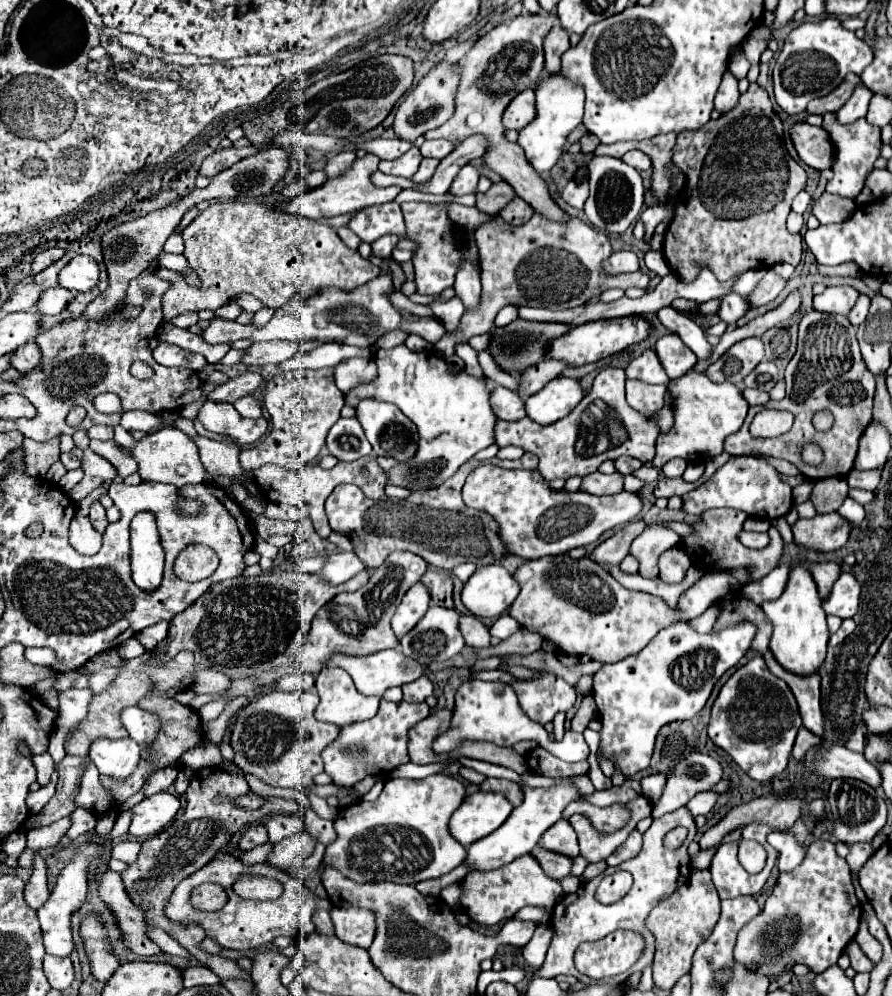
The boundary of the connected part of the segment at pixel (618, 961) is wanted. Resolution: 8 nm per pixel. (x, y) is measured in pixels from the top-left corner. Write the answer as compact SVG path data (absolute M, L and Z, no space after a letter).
M617 930L599 942L585 942L575 954L581 974L601 980L629 970L643 952L643 938L637 932Z

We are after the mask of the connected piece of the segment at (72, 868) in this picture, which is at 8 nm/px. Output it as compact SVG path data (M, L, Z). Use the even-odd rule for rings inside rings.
M85 846L81 848L73 862L69 862L61 874L59 874L59 880L57 880L57 886L55 890L51 892L49 900L45 902L43 908L37 910L37 918L39 918L39 924L41 924L41 930L43 930L43 940L45 940L45 950L47 954L53 954L53 956L69 956L73 952L73 938L71 938L71 914L83 904L85 900L85 892L87 892L87 866L93 858L97 858L101 854L101 850L97 846Z

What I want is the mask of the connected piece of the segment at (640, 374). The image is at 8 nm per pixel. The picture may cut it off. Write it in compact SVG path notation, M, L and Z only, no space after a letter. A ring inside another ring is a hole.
M645 350L639 358L635 358L625 368L625 374L627 374L629 380L641 380L645 384L665 384L665 382L669 382L663 366L659 364L655 350Z

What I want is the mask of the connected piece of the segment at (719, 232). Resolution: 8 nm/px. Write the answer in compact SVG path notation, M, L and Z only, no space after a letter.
M749 84L749 90L745 94L741 94L739 98L739 104L723 114L721 118L717 120L709 120L701 130L685 130L677 136L677 146L673 150L673 162L679 162L679 170L687 176L687 182L681 190L681 196L675 198L675 218L671 220L667 232L665 232L665 240L663 240L663 254L669 262L669 268L681 278L681 280L695 280L695 276L699 274L699 268L701 266L709 266L713 268L713 272L717 274L717 280L725 282L725 280L731 280L747 270L761 270L761 268L771 268L775 264L781 264L781 262L787 262L787 264L793 264L797 266L799 260L801 260L801 236L793 236L787 232L785 228L785 220L787 220L787 214L791 212L791 200L795 194L799 194L803 188L805 188L805 182L807 182L807 174L805 170L789 156L787 148L785 148L785 142L783 142L783 124L781 124L781 118L777 116L777 112L773 110L773 104L769 100L769 94L759 86L759 84Z

